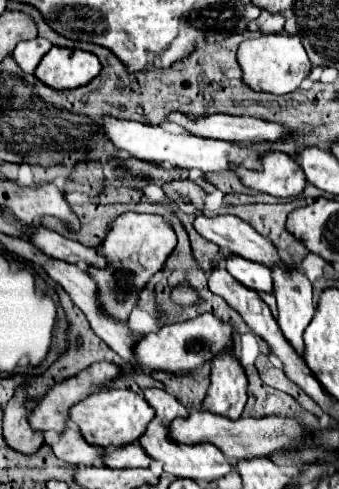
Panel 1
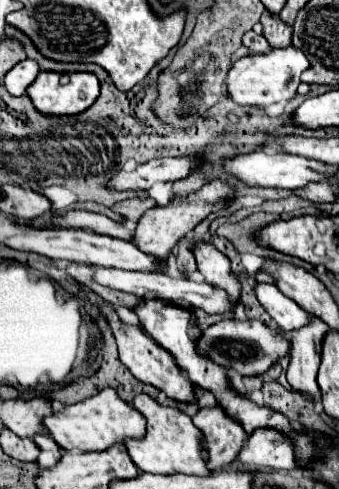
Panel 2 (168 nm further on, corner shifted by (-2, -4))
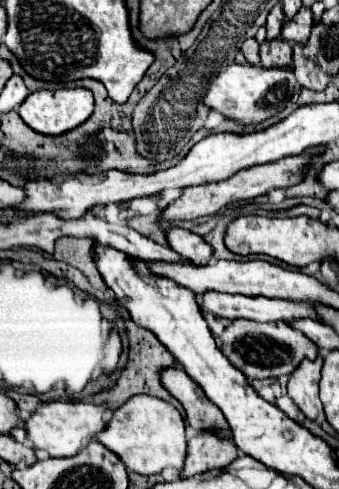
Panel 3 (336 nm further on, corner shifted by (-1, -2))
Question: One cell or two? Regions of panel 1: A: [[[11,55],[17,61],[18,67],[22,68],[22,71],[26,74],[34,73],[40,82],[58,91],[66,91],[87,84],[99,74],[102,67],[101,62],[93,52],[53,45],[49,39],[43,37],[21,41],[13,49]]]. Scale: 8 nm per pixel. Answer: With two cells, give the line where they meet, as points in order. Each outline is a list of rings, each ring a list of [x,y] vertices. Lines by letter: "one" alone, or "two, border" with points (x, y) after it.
A: two, border (53, 45), (40, 60), (34, 72)

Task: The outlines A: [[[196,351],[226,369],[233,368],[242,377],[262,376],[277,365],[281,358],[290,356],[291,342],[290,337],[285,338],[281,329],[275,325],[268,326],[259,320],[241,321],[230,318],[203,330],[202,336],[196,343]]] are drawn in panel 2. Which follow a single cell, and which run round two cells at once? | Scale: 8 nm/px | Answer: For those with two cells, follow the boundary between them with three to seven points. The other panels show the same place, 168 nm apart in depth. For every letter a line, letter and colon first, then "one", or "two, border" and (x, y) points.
A: one

